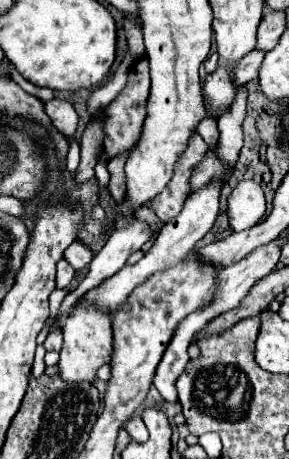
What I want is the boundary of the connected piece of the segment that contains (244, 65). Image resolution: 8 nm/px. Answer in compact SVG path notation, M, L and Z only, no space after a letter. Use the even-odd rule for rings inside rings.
M250 51L248 55L244 55L236 67L230 69L230 77L236 85L242 85L242 83L248 83L252 79L258 77L258 69L260 69L260 63L264 59L264 53L260 51Z

